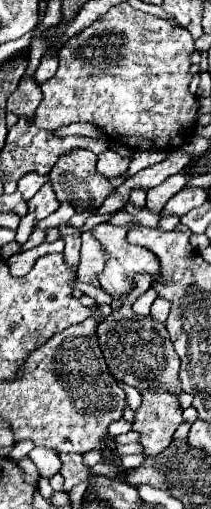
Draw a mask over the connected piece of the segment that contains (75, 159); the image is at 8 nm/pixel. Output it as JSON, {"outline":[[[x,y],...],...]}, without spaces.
{"outline":[[[73,151],[71,155],[63,155],[63,159],[59,159],[59,163],[55,163],[55,167],[49,173],[49,181],[53,185],[55,197],[61,203],[69,203],[75,207],[77,213],[83,211],[97,211],[101,207],[101,203],[119,187],[125,183],[127,177],[105,177],[101,175],[97,169],[97,155],[91,151]]]}

